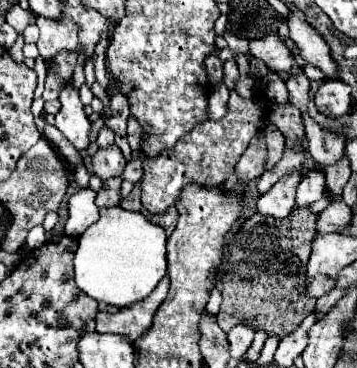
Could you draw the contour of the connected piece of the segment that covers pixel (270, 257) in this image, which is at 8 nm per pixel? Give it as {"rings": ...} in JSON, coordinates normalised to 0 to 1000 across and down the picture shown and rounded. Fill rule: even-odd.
{"rings":[[[838,563],[798,601],[765,601],[765,590],[714,579],[675,611],[641,660],[641,709],[630,720],[630,753],[619,758],[625,823],[608,878],[630,905],[664,878],[686,878],[793,921],[882,840],[888,818],[843,796],[843,774],[854,774],[854,709],[877,644],[888,644],[882,601],[888,584],[866,563]]]}

